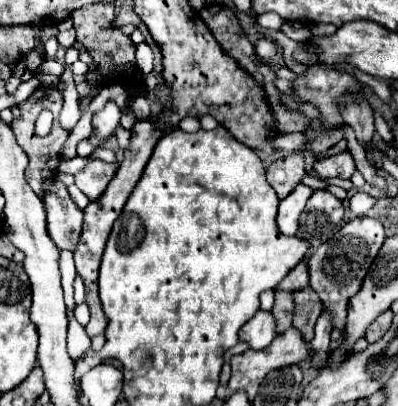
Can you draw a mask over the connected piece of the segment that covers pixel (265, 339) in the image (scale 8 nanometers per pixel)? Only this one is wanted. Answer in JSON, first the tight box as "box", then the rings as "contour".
{"box":[238,311,276,349],"contour":[[[258,311],[238,333],[240,341],[248,343],[250,349],[264,349],[268,347],[276,333],[274,333],[274,315],[270,311]]]}

